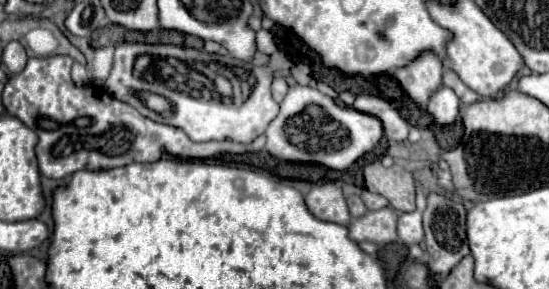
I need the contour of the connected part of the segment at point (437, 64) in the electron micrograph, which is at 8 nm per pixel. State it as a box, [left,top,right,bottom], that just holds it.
[395,53,443,109]

